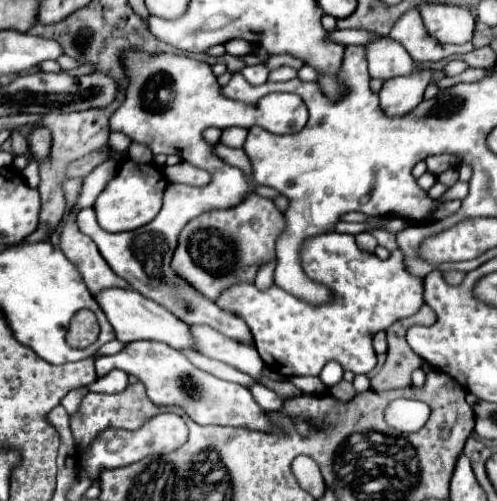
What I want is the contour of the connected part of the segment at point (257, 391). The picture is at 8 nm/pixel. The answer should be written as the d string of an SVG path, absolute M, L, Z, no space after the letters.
M254 385L254 389L250 389L254 393L254 397L258 397L258 403L266 409L266 411L279 411L284 405L282 397L278 397L274 391L266 389L264 385Z

